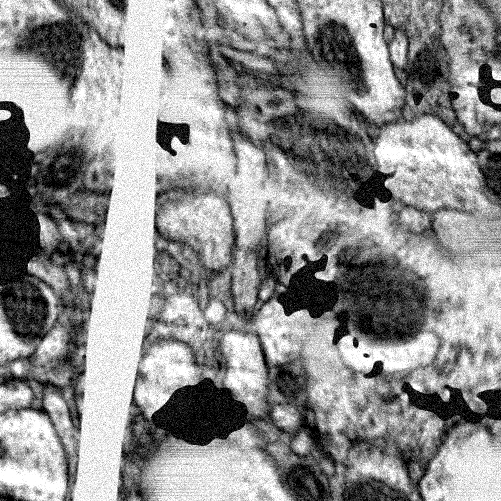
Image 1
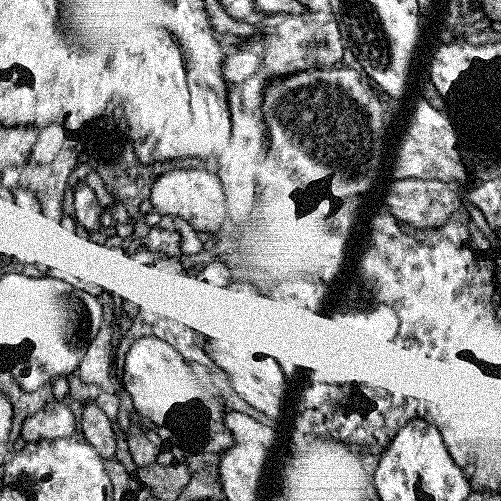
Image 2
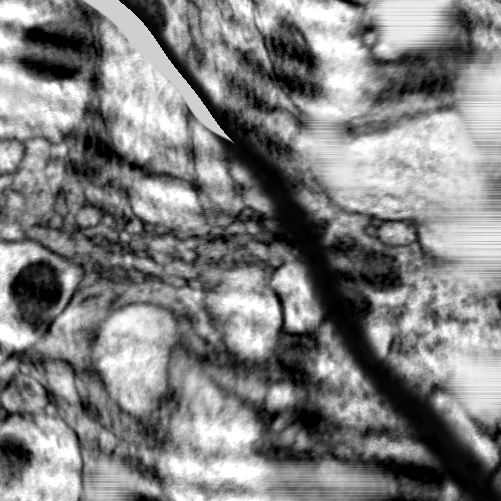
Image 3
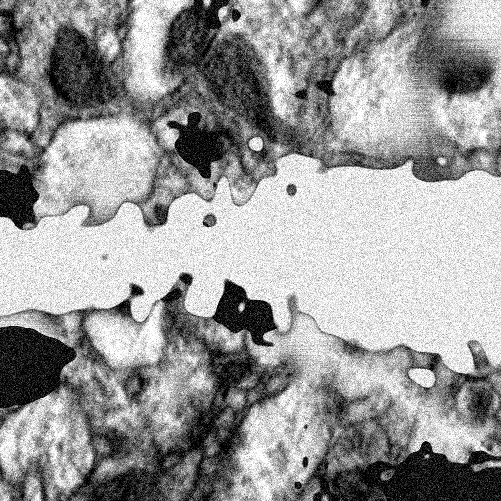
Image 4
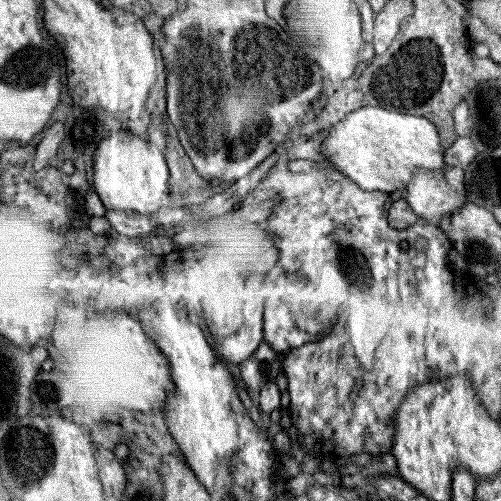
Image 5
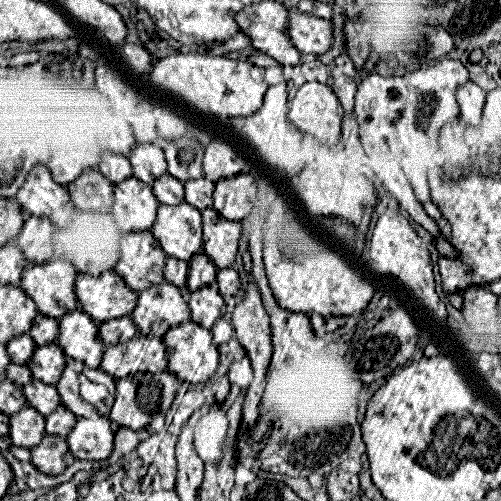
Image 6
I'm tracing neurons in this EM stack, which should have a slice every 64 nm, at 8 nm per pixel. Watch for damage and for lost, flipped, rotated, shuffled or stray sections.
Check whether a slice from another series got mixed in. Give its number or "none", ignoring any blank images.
6

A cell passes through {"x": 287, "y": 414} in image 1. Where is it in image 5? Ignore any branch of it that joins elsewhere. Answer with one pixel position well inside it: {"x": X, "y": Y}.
{"x": 269, "y": 400}

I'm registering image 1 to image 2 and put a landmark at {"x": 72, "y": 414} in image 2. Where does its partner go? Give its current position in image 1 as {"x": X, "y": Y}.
{"x": 32, "y": 390}

